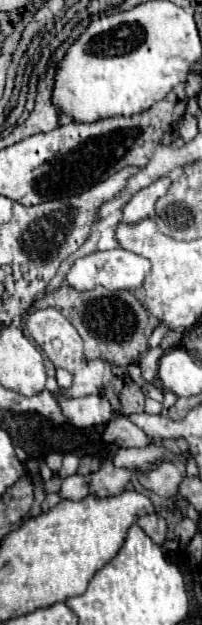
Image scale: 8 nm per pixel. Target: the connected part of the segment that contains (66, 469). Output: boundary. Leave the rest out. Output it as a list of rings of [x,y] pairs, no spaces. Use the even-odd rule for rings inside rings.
[[[67,453],[67,455],[63,455],[63,465],[61,465],[61,469],[59,469],[59,475],[61,475],[61,479],[63,477],[69,477],[69,475],[75,474],[79,465],[79,457],[77,455],[73,455],[73,453]]]

